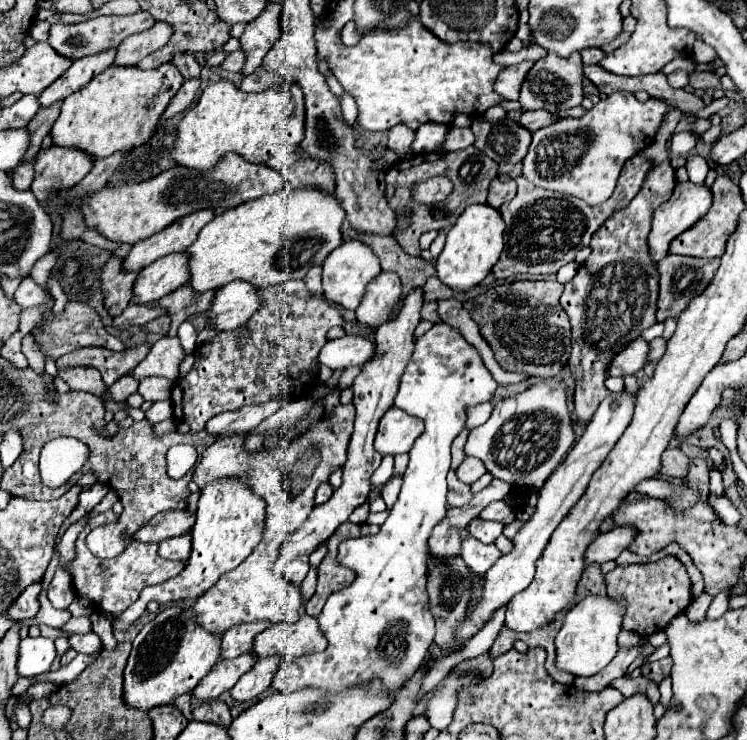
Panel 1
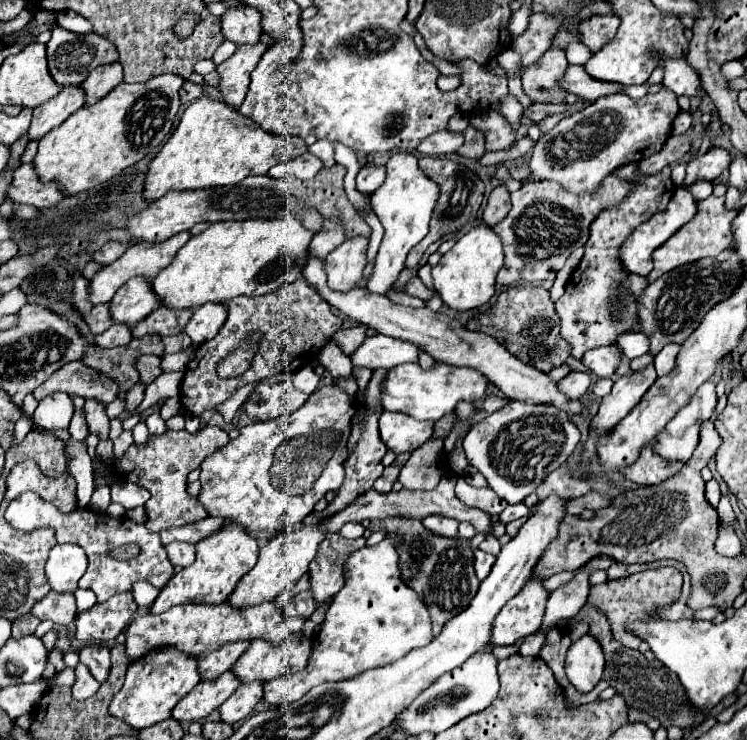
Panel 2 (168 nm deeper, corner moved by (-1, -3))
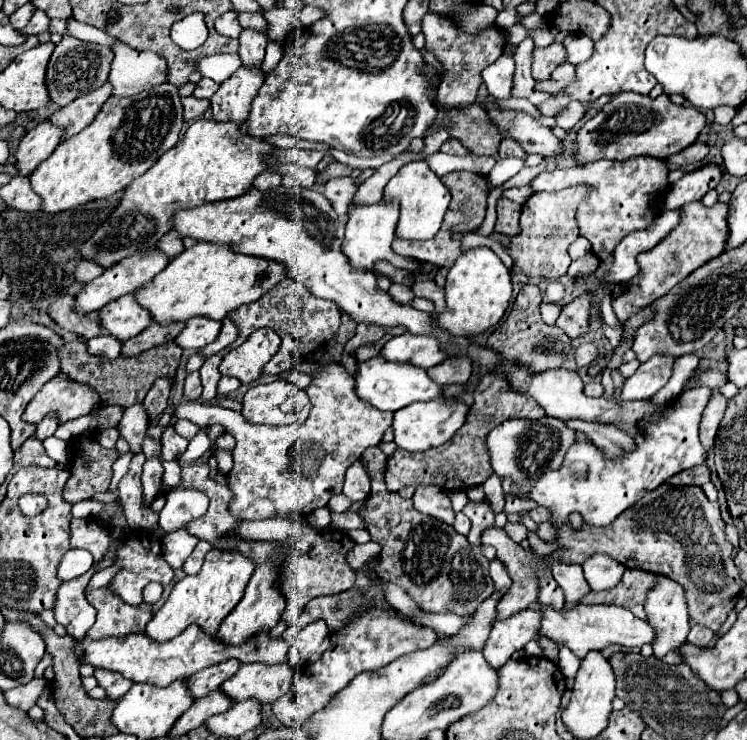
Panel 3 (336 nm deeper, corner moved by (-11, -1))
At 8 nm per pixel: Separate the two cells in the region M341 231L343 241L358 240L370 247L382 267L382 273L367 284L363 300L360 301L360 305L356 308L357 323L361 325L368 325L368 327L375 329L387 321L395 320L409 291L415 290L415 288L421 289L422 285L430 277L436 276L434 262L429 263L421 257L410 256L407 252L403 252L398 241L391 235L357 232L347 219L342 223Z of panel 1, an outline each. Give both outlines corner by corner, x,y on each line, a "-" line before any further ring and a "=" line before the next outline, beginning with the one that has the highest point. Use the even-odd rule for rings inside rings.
347,219
342,223
341,231
343,241
358,240
366,244
379,259
382,271
396,272
401,279
402,295
389,321
397,318
409,291
415,288
421,289
430,277
436,276
434,262
429,263
421,257
410,256
407,252
403,252
398,241
391,235
357,232
=
382,271
367,284
363,300
356,308
357,323
372,329
390,319
402,295
402,284
396,272

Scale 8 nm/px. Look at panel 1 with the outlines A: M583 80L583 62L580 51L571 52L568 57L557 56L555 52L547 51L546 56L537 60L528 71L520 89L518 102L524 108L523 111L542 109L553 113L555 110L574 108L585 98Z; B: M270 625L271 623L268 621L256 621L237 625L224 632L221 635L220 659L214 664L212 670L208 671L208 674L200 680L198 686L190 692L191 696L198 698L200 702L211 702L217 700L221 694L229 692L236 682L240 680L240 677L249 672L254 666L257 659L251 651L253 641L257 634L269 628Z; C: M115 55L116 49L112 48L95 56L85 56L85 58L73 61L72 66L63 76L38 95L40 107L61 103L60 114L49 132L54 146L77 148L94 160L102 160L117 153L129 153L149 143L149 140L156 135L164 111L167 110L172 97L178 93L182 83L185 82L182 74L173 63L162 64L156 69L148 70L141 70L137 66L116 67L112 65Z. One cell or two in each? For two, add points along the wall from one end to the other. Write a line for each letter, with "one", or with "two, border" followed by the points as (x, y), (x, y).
A: one
B: two, border (250, 651), (235, 657), (220, 659)
C: two, border (111, 65), (98, 73), (81, 88), (72, 92), (61, 103)

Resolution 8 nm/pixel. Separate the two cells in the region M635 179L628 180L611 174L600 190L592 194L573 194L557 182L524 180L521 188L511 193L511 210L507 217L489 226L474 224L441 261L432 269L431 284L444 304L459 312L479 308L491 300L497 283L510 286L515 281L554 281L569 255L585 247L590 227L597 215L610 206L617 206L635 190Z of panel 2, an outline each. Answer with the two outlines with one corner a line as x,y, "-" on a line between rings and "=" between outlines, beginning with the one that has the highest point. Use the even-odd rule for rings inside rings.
611,174
602,182
600,190
592,194
573,194
557,182
524,180
521,188
511,193
512,207
507,217
493,226
493,230
501,236
504,250
504,265
497,274
499,286
511,287
515,281
553,282
569,255
585,247
597,215
621,203
635,190
635,186
635,179
=
485,222
474,224
433,267
431,284
449,308
459,312
470,311
491,300
496,289
497,274
503,265
504,250
501,236
493,230
493,226

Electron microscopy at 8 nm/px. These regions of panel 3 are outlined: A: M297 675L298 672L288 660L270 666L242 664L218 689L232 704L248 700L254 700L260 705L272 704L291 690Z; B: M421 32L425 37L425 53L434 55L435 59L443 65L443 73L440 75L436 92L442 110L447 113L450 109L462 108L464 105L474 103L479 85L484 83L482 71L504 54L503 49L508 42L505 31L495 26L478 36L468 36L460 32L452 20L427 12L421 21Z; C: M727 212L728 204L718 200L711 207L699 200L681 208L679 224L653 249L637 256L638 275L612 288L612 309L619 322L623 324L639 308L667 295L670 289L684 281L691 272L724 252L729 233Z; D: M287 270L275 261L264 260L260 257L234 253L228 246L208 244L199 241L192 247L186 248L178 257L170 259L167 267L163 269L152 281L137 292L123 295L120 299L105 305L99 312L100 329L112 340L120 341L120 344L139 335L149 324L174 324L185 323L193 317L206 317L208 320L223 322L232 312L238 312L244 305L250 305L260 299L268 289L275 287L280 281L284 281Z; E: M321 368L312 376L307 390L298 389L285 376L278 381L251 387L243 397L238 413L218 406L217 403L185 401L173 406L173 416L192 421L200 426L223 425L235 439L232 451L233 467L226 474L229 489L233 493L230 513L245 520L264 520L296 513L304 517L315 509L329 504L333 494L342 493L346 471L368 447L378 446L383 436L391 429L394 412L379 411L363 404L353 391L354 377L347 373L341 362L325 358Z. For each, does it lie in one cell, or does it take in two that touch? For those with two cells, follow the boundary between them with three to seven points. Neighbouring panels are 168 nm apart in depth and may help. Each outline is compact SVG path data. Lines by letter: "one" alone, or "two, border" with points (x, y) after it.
A: one
B: one
C: one
D: two, border (134, 293), (134, 300), (147, 312), (147, 315), (153, 322)
E: two, border (306, 390), (311, 407), (308, 417), (301, 423), (248, 423), (240, 411)

